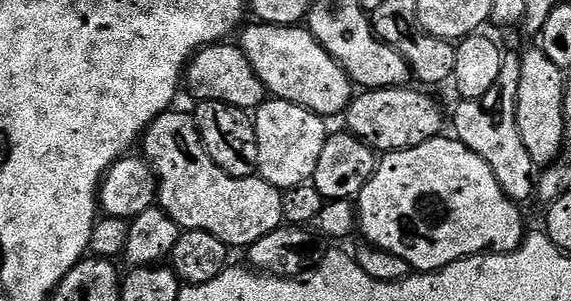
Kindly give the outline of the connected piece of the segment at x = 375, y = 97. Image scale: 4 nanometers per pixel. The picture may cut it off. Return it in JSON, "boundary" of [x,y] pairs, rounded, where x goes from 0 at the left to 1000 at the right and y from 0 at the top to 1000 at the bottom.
{"boundary":[[[680,286],[674,299],[639,299],[613,339],[601,382],[602,429],[639,472],[655,505],[688,512],[694,498],[734,492],[748,465],[774,455],[783,385],[743,296],[716,299],[709,286]]]}

